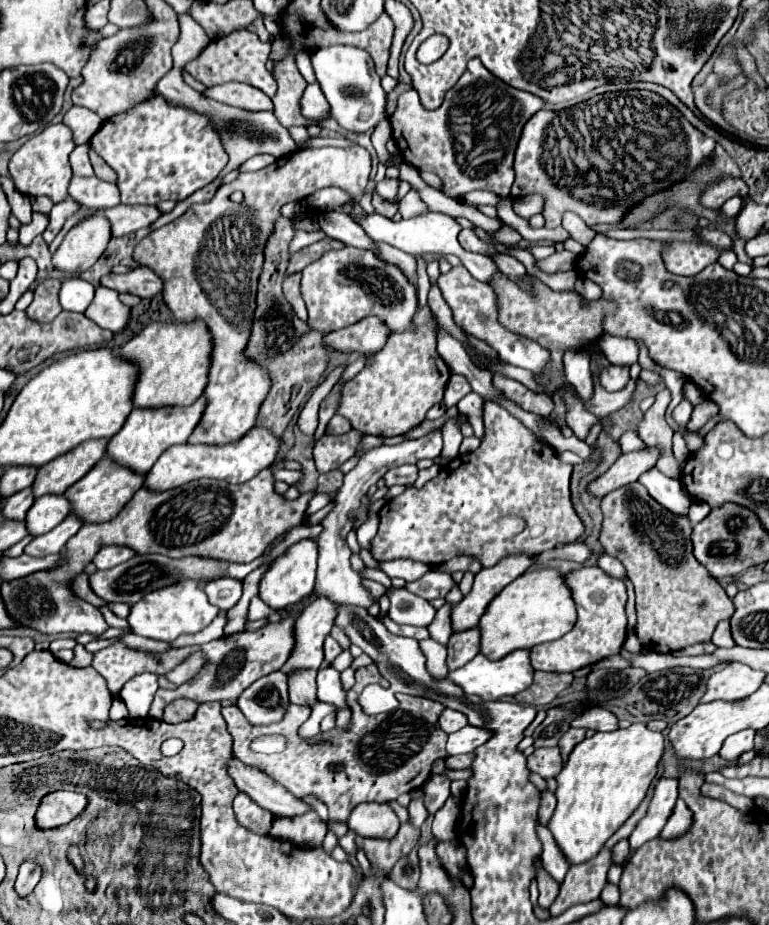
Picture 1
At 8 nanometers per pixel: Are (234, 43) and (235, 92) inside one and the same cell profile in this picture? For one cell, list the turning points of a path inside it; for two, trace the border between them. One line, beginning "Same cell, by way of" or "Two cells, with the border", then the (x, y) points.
Two cells, with the border (207, 88), (229, 82), (240, 82), (252, 85), (256, 89), (261, 89), (268, 97), (272, 98)

